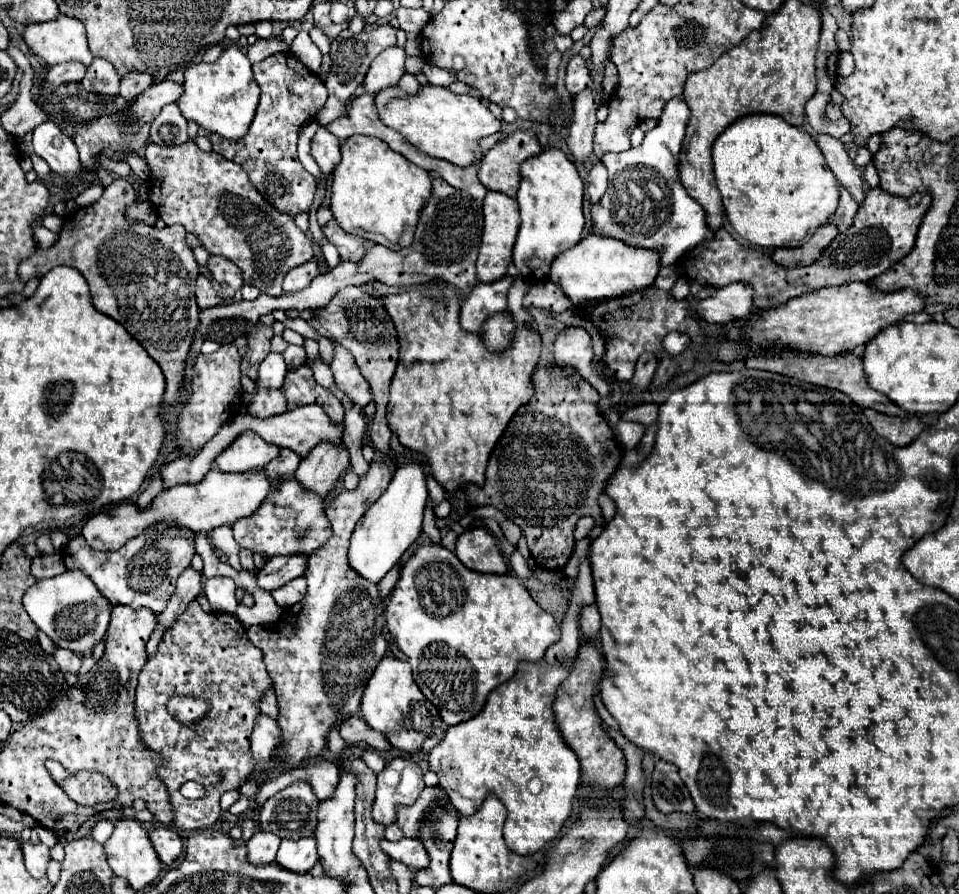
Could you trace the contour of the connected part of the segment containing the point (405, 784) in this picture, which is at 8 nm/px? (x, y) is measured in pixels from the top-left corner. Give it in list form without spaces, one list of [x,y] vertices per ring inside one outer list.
[[[393,759],[377,775],[377,797],[373,819],[383,825],[395,823],[395,811],[401,805],[411,805],[421,795],[423,769],[415,759]]]

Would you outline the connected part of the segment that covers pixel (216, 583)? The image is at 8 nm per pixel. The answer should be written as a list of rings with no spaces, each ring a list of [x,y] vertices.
[[[213,577],[203,587],[211,609],[219,613],[235,613],[235,607],[239,605],[235,599],[235,583],[229,577]]]

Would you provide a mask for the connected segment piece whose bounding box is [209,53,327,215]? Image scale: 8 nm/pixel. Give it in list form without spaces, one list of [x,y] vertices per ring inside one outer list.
[[[291,53],[271,55],[269,59],[253,65],[253,73],[261,87],[261,101],[249,133],[237,141],[209,135],[213,151],[239,163],[247,171],[257,191],[275,209],[287,211],[291,215],[309,211],[315,195],[315,179],[297,159],[297,135],[301,125],[317,115],[317,111],[327,101],[327,89],[323,81]]]

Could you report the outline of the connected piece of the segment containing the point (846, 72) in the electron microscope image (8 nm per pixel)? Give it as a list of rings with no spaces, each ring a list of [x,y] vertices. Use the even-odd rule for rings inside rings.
[[[841,53],[839,55],[839,75],[849,77],[853,71],[853,55],[851,53]]]

